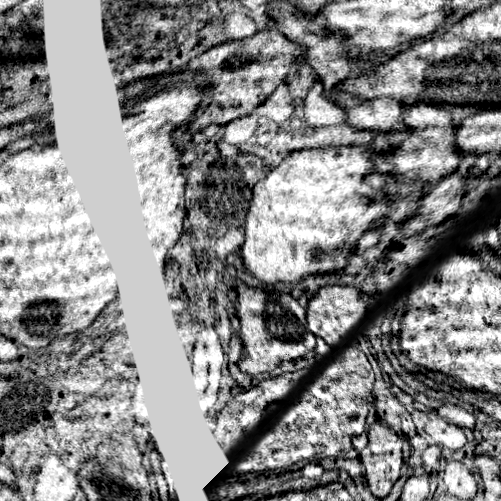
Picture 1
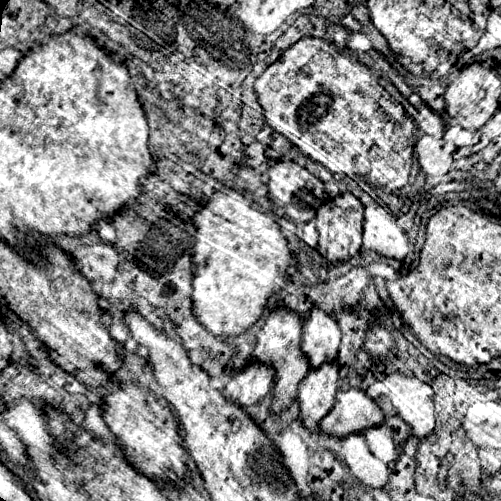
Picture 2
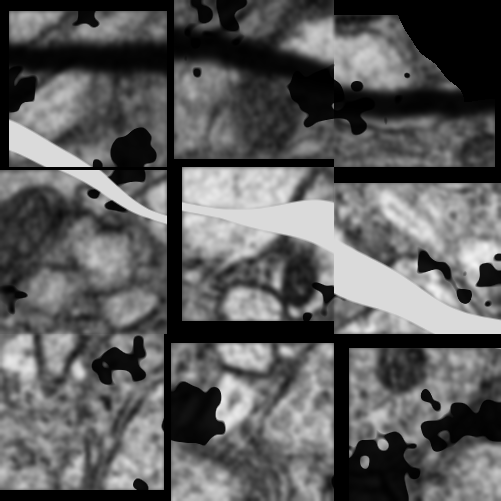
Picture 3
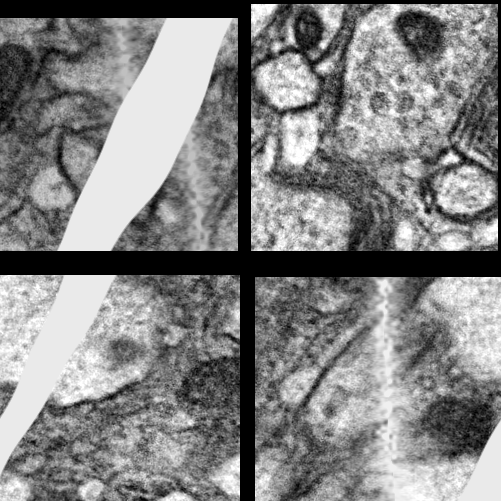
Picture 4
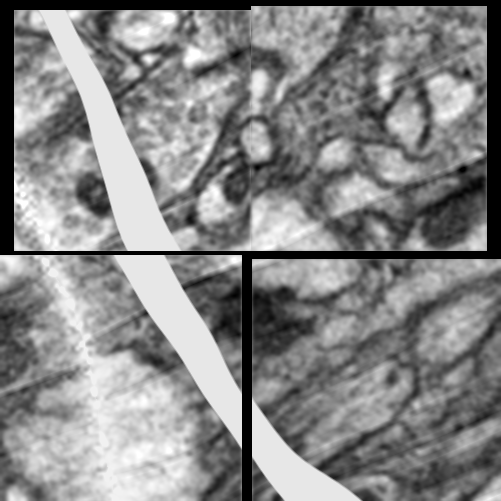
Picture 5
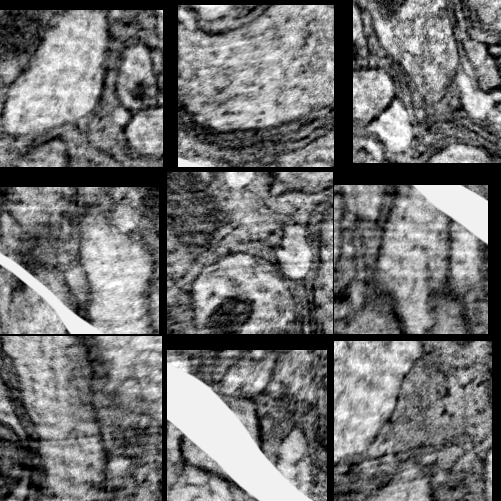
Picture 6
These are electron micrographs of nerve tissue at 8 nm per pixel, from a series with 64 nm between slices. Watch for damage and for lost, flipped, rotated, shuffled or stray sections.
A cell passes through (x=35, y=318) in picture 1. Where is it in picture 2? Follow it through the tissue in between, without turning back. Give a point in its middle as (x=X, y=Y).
(x=51, y=141)

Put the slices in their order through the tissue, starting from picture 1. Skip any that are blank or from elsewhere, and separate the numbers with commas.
1, 3, 4, 5, 2, 6

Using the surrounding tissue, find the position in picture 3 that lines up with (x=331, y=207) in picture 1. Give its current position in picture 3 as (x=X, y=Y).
(x=187, y=229)

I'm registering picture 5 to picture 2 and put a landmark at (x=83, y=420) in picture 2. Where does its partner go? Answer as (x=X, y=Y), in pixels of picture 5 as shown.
(x=451, y=390)

